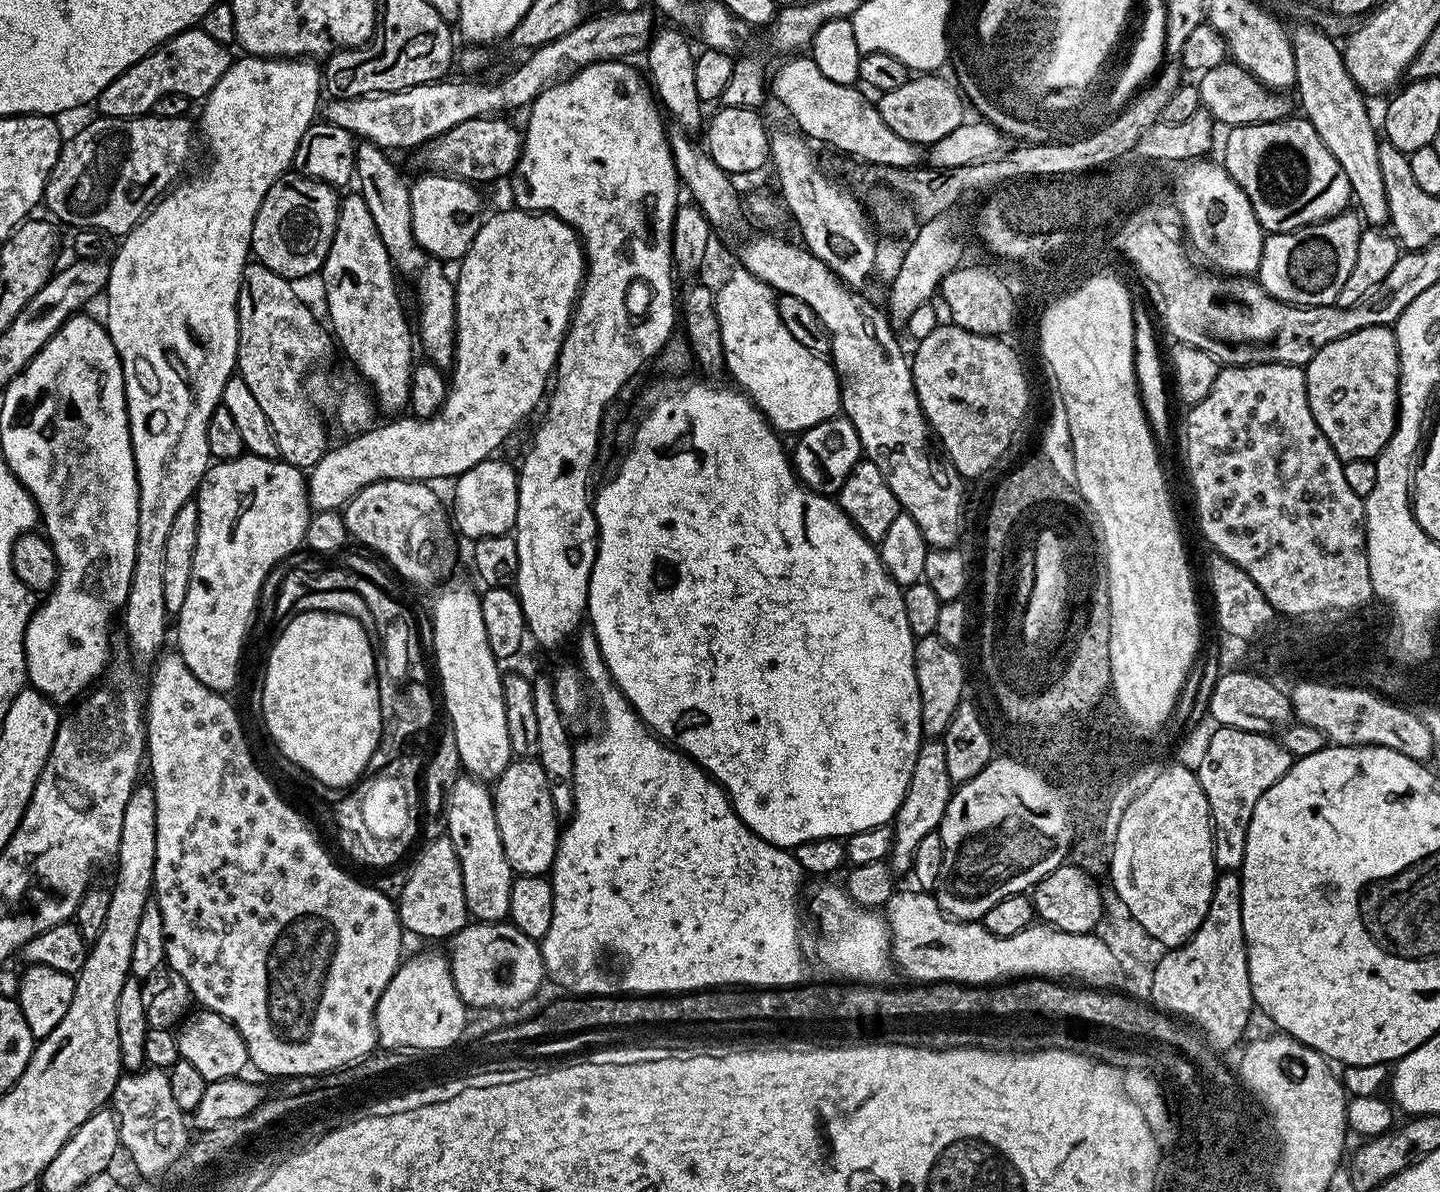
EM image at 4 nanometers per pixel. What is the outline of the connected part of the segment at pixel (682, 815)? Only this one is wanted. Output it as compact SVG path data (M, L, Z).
M584 630L579 633L578 639L575 641L576 648L580 651L579 671L582 673L585 681L590 685L590 692L596 695L596 700L600 703L600 708L604 711L604 729L597 736L592 736L589 740L577 743L574 747L574 774L572 775L572 789L574 790L574 810L570 819L563 825L560 833L560 841L556 844L556 857L550 869L550 879L552 882L552 893L554 894L554 918L550 918L550 930L546 930L544 939L539 941L540 953L544 959L544 971L549 977L552 976L565 988L565 993L575 994L577 996L598 996L608 994L613 991L612 984L608 981L606 973L600 969L600 959L609 952L612 956L620 959L620 964L624 967L624 973L620 976L620 984L625 993L628 994L683 994L686 992L694 992L697 990L712 990L717 986L751 986L752 988L787 988L795 986L805 979L804 976L804 960L806 964L806 952L800 949L800 912L802 916L802 896L800 900L800 879L802 873L800 864L796 860L795 855L791 851L774 846L770 842L766 842L758 834L754 834L745 826L744 820L738 813L733 810L732 802L728 799L728 793L711 779L703 768L696 765L693 760L688 759L683 752L672 747L671 744L660 739L652 729L647 728L640 720L639 714L630 706L628 699L624 697L620 688L608 675L608 667L604 665L604 659L600 653L600 647L596 641L596 635L591 630Z

